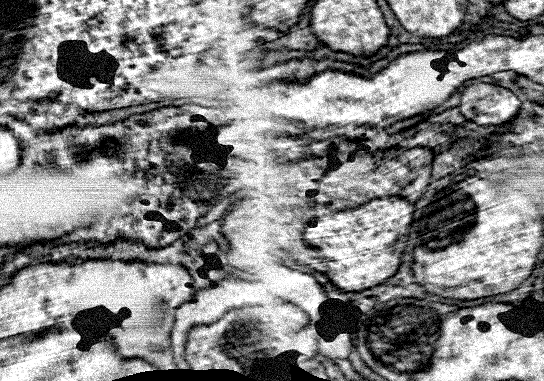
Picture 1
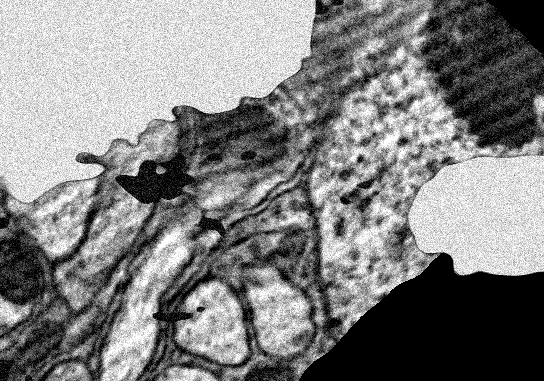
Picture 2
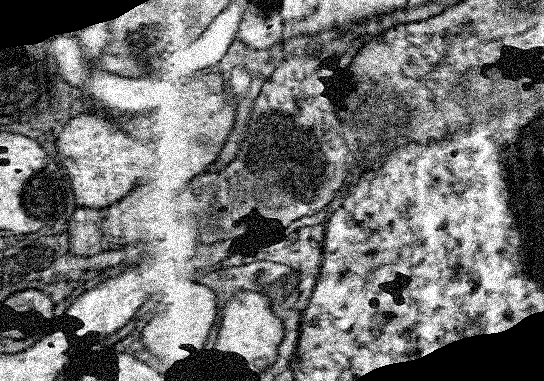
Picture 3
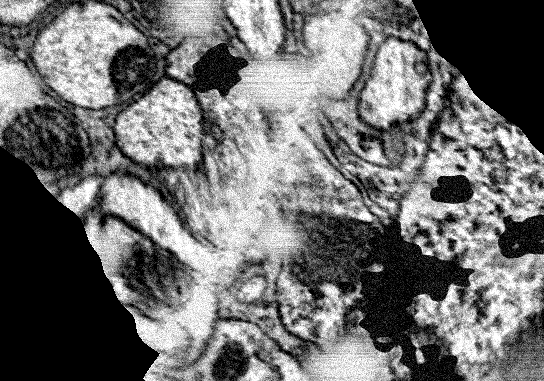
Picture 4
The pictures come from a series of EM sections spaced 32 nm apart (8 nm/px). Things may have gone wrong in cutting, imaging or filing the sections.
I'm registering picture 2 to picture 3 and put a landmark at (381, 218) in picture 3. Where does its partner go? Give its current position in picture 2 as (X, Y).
(352, 158)

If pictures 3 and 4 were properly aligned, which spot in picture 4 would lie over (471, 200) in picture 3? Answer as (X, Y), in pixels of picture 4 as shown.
(498, 301)

